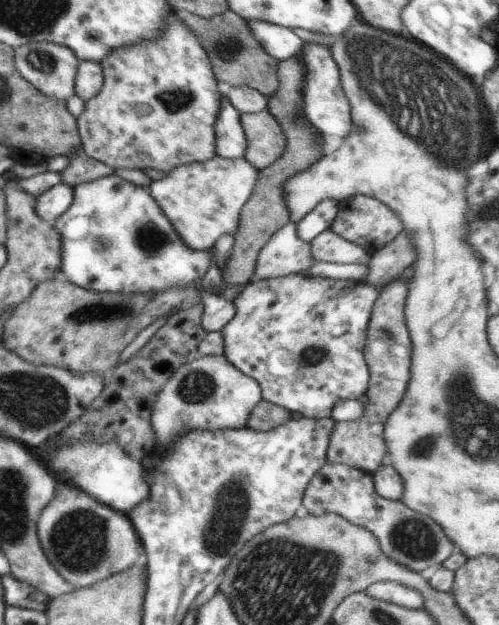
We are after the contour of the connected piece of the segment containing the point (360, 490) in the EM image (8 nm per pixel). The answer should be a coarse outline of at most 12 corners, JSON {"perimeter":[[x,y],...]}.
{"perimeter":[[327,463],[304,495],[310,515],[369,530],[414,572],[455,549],[431,517],[382,497],[371,474]]}

